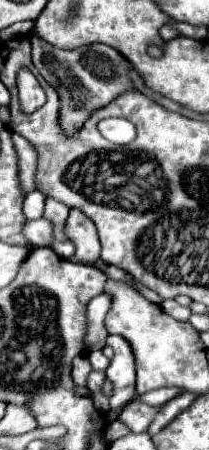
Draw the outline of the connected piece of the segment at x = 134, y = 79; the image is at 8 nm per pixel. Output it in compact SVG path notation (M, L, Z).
M29 35L33 45L33 65L37 65L43 79L47 79L59 93L65 105L65 131L75 133L81 129L83 121L91 115L93 109L99 109L113 101L117 95L129 89L139 89L147 95L147 85L139 71L113 47L103 43L91 43L77 49L59 49L41 39L39 35Z

